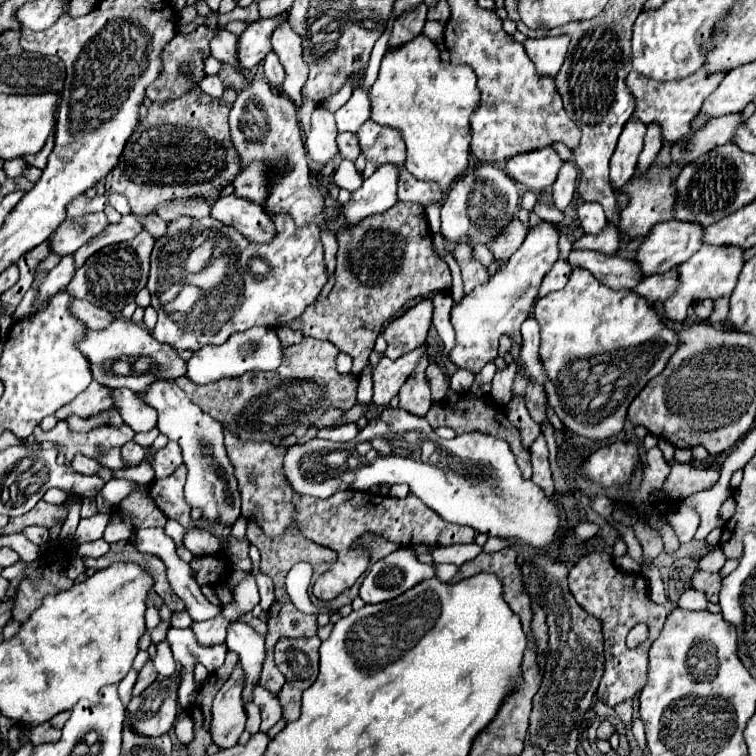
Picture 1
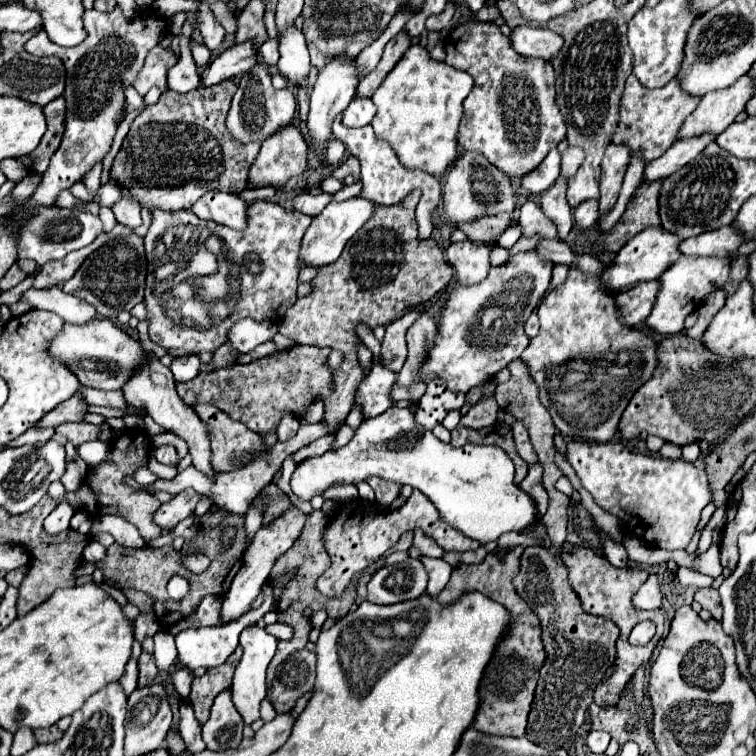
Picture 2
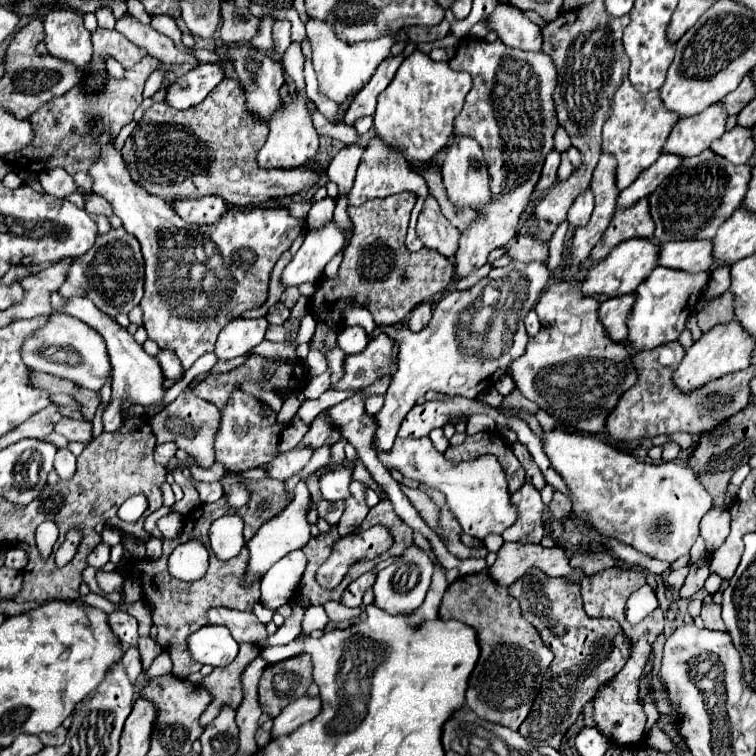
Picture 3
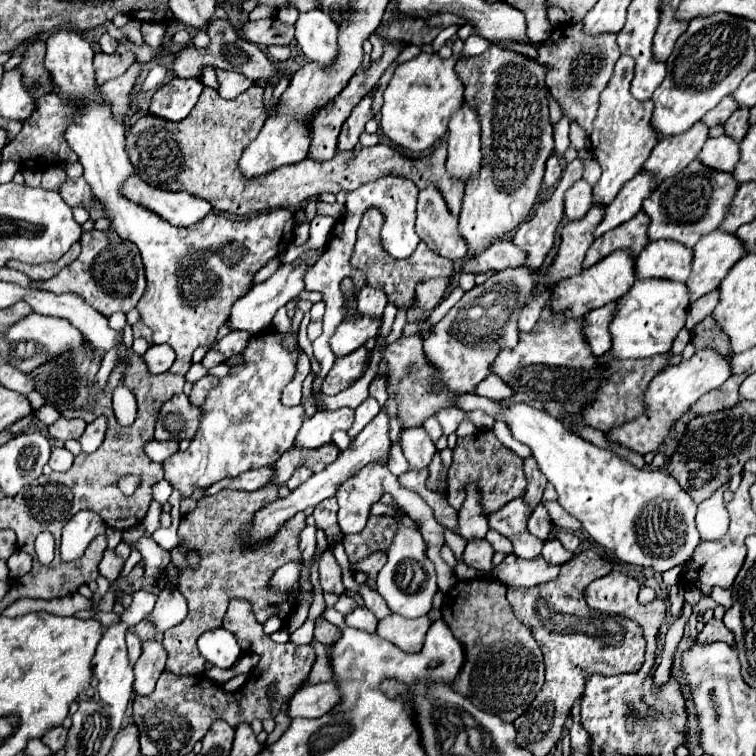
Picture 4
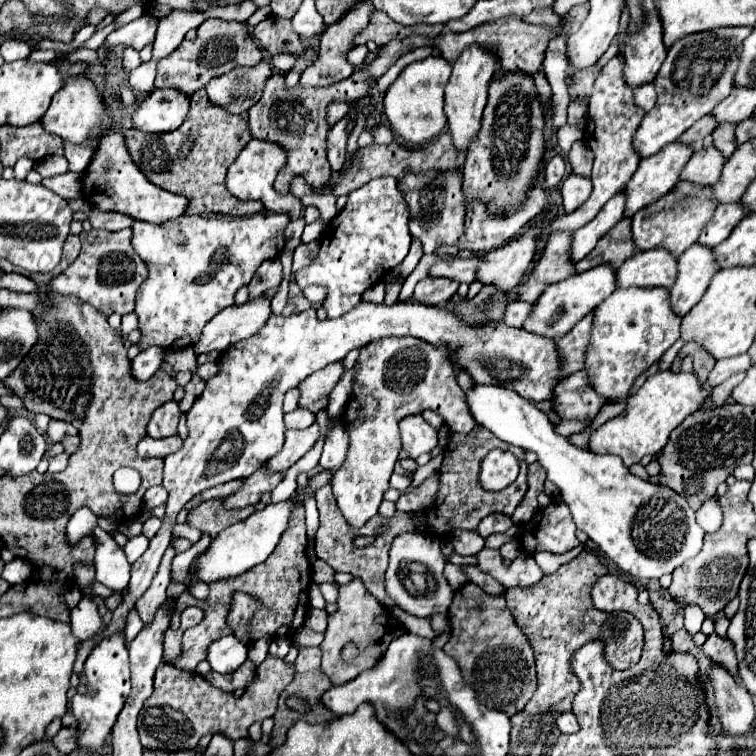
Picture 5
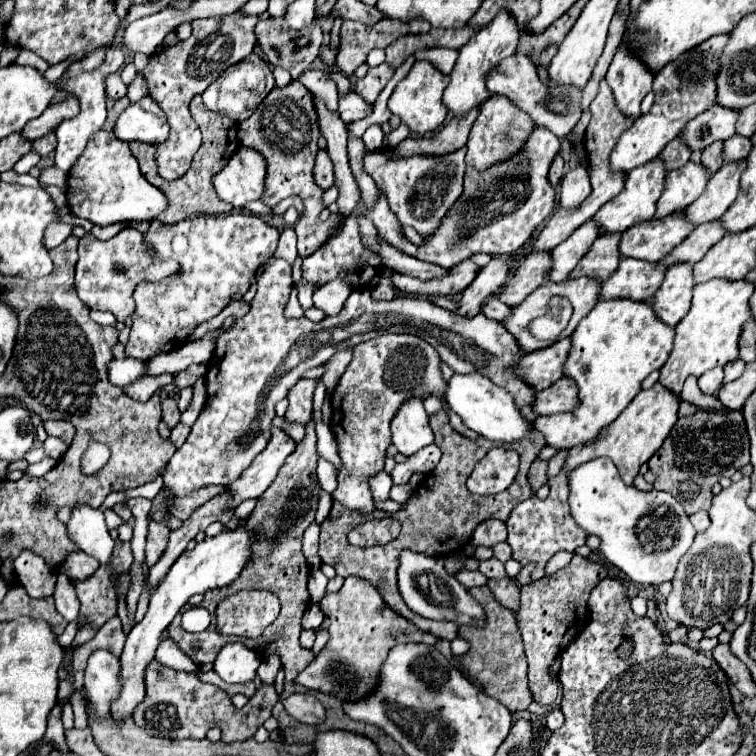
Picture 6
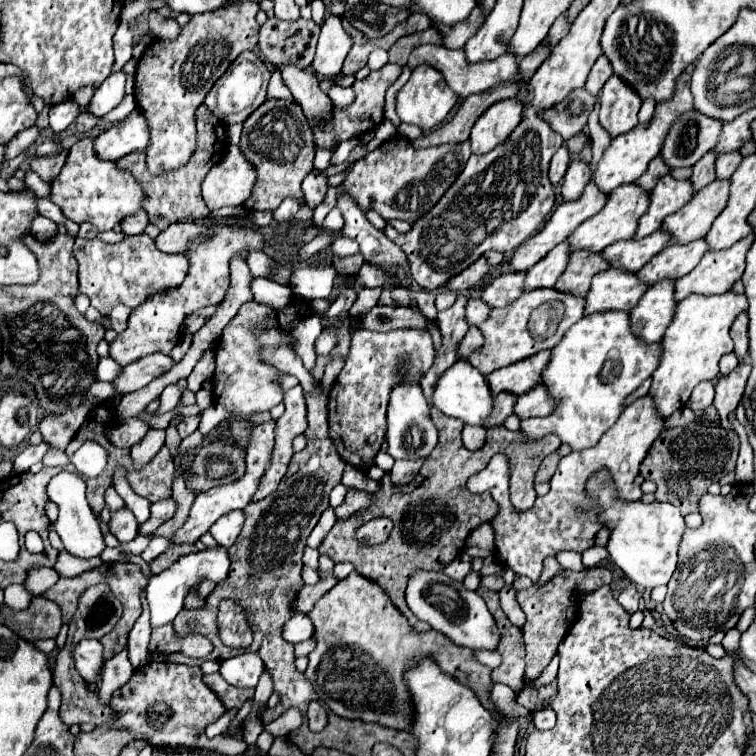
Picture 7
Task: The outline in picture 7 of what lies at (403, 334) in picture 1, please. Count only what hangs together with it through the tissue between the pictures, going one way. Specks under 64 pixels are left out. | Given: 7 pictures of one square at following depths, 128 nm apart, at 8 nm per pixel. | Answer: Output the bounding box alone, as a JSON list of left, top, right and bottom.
[254,384,306,500]

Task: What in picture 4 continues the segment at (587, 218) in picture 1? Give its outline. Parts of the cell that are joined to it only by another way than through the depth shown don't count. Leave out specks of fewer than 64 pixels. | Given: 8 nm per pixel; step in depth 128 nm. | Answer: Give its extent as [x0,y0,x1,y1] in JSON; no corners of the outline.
[564,180,592,220]

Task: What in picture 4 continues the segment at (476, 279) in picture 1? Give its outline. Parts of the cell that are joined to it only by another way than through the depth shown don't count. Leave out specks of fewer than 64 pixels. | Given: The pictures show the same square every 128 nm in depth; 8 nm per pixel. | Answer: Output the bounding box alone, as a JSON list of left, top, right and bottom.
[456,44,554,256]

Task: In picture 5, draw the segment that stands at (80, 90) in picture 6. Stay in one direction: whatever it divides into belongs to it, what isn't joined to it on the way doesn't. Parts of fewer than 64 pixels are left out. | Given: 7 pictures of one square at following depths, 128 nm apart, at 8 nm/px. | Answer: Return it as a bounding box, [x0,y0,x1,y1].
[64,144,92,172]

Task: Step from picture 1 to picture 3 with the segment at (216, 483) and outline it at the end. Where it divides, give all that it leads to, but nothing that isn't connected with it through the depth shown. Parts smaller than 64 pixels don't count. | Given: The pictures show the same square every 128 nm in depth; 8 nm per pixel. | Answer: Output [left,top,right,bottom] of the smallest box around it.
[64,298,166,432]

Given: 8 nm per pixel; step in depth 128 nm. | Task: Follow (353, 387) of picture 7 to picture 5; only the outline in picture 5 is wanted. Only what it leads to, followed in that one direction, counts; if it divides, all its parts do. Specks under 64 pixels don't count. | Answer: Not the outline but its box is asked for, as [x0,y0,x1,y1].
[332,336,476,530]

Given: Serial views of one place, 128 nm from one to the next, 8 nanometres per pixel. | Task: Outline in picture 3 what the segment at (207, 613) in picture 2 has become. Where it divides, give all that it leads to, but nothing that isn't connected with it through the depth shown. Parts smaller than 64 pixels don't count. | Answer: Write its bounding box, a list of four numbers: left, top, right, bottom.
[208,608,267,645]

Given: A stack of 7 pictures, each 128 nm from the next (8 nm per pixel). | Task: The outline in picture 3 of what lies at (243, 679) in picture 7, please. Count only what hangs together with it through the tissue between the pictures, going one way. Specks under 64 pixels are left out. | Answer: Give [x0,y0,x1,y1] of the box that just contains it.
[188,626,238,666]

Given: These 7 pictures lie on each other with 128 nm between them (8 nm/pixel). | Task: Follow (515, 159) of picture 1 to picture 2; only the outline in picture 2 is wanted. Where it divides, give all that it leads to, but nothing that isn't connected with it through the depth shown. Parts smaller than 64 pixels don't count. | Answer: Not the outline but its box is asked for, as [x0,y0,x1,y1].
[520,150,560,194]

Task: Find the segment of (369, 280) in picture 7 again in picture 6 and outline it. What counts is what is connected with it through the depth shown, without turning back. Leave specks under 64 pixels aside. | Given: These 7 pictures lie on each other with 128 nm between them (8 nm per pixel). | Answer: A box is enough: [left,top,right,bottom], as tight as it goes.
[394,260,478,298]

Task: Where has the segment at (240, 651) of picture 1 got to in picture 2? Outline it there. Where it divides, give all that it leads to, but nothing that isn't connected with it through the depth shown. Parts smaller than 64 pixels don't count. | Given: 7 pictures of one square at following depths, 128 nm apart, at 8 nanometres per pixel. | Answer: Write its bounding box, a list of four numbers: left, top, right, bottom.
[232,624,276,724]

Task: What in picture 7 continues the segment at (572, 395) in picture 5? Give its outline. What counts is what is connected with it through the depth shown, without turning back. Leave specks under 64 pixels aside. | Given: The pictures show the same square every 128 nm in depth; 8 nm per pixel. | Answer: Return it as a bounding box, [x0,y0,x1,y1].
[516,384,556,420]

